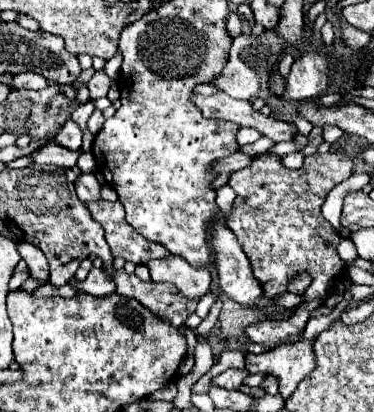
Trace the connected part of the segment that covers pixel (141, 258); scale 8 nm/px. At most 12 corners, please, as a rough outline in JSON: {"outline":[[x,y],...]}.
{"outline":[[120,201],[86,203],[112,257],[136,265],[170,257],[130,229]]}

